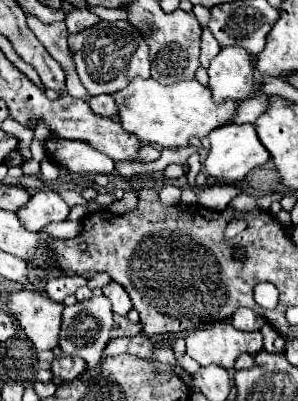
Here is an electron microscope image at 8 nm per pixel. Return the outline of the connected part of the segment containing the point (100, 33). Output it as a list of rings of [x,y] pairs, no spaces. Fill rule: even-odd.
[[[100,20],[98,24],[72,34],[72,52],[80,82],[92,96],[122,90],[134,76],[150,78],[150,58],[148,58],[150,48],[146,46],[142,34],[138,34],[138,30],[130,26],[130,22]]]

